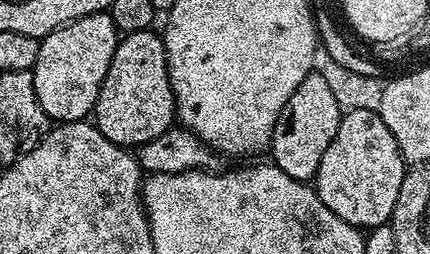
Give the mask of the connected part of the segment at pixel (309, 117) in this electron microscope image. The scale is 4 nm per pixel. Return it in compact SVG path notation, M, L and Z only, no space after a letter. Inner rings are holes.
M309 72L306 78L302 78L298 90L290 94L286 106L282 106L282 114L278 114L278 122L272 131L271 163L281 168L286 174L290 174L290 178L305 182L311 181L318 170L318 162L322 162L322 154L326 154L326 146L330 146L330 142L334 142L334 134L338 134L341 115L342 109L338 99L334 98L329 83L319 73Z

